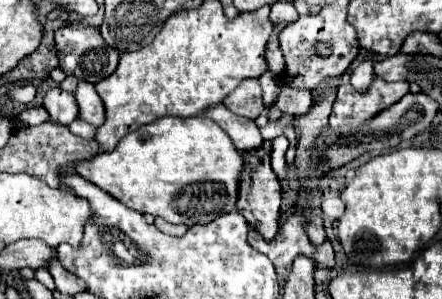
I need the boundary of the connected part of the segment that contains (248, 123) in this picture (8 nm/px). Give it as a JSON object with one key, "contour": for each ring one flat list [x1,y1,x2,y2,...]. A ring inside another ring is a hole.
{"contour":[[219,104,215,108,207,108,207,112,203,116,207,116,209,120,215,120,227,132,227,136,233,140,233,144,239,152,261,146,261,134,259,134,257,124,253,120,231,114,223,104]]}

